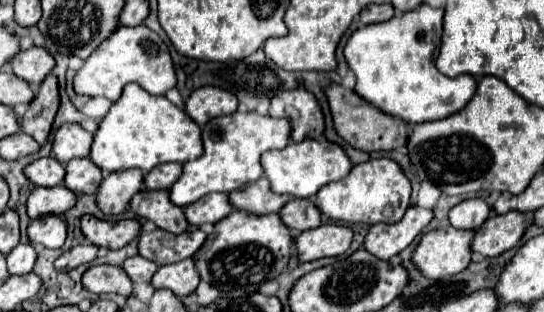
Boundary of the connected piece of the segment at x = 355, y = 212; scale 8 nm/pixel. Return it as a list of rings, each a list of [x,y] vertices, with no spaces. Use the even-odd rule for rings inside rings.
[[[375,158],[357,164],[343,180],[323,186],[323,190],[319,190],[317,194],[315,204],[331,220],[343,220],[349,224],[379,224],[389,219],[391,222],[399,222],[409,208],[409,196],[411,182],[401,170],[401,166],[389,158]]]

